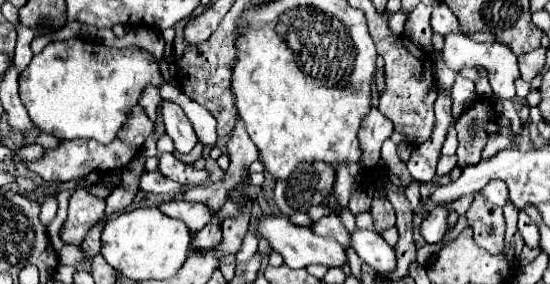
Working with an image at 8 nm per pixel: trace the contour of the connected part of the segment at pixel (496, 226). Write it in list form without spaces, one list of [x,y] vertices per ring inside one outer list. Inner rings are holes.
[[[475,195],[467,211],[467,219],[473,229],[477,245],[485,247],[491,253],[499,253],[504,249],[505,217],[501,207],[495,207],[481,195]]]

